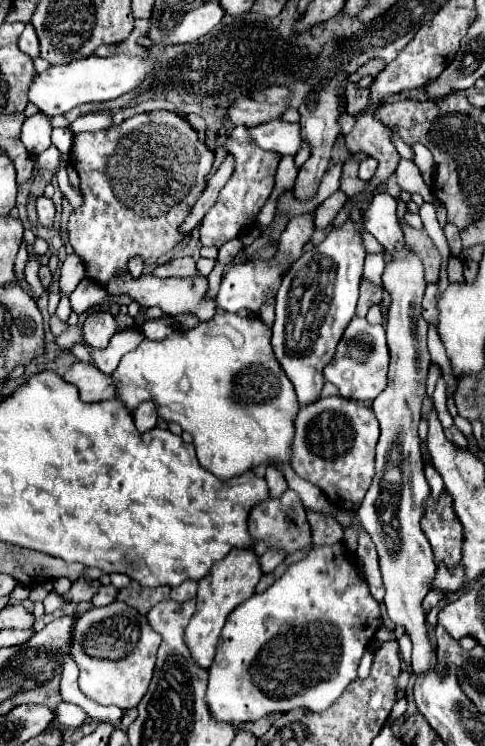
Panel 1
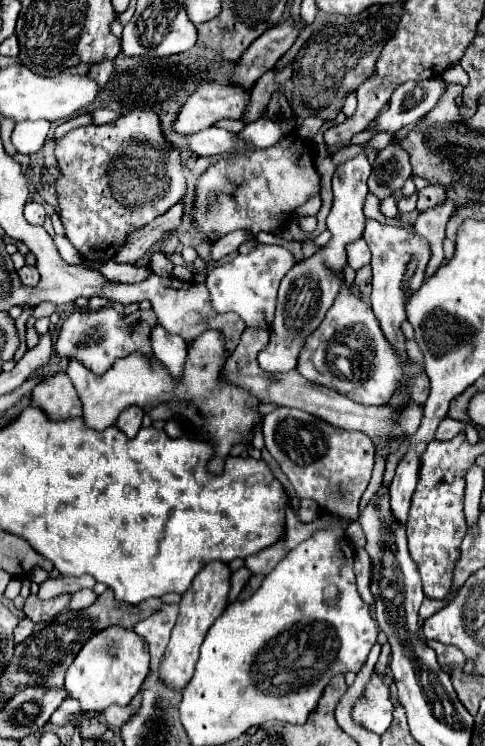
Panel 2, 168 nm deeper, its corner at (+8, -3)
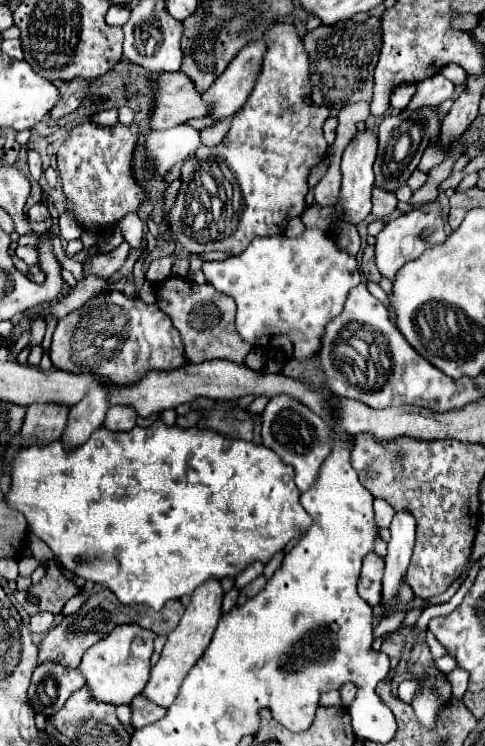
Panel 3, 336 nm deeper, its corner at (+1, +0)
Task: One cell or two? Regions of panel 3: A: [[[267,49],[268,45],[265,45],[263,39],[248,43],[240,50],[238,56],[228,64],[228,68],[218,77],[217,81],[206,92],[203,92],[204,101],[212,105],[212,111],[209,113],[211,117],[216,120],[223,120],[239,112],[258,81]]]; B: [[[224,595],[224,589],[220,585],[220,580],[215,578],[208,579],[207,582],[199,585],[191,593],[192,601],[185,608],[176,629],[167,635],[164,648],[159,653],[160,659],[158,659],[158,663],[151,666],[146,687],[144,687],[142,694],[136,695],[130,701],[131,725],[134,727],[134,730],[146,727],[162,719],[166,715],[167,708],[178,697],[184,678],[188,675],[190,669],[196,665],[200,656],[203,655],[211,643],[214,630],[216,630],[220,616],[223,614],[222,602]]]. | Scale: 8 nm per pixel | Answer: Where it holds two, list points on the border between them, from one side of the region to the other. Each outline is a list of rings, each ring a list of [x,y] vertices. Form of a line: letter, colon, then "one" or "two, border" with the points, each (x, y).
A: one
B: two, border (142, 694), (154, 702), (166, 708)

